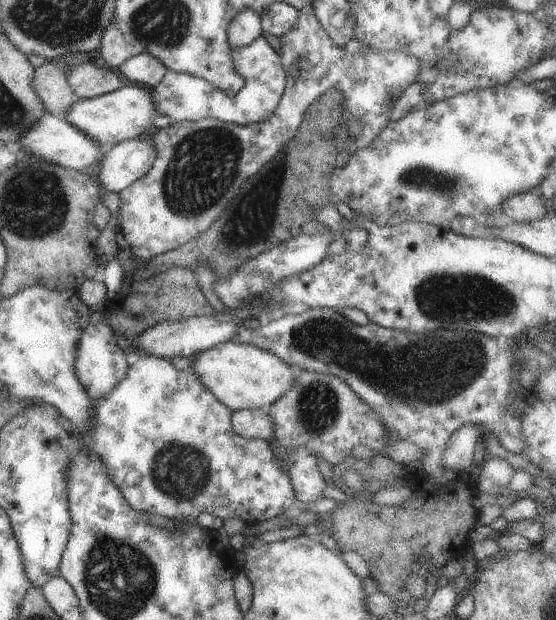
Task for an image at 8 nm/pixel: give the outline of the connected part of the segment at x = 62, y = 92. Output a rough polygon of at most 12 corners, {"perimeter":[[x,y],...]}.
{"perimeter":[[50,61],[34,68],[31,88],[60,119],[78,99]]}

